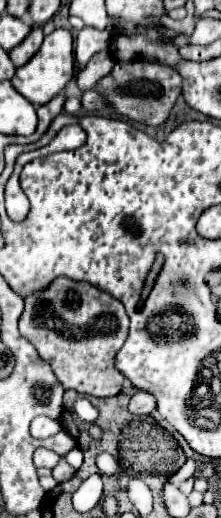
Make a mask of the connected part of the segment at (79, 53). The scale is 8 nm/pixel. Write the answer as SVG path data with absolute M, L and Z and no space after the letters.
M84 28L78 32L76 38L76 62L78 66L84 66L96 52L106 50L110 44L110 32L96 30L96 28Z

